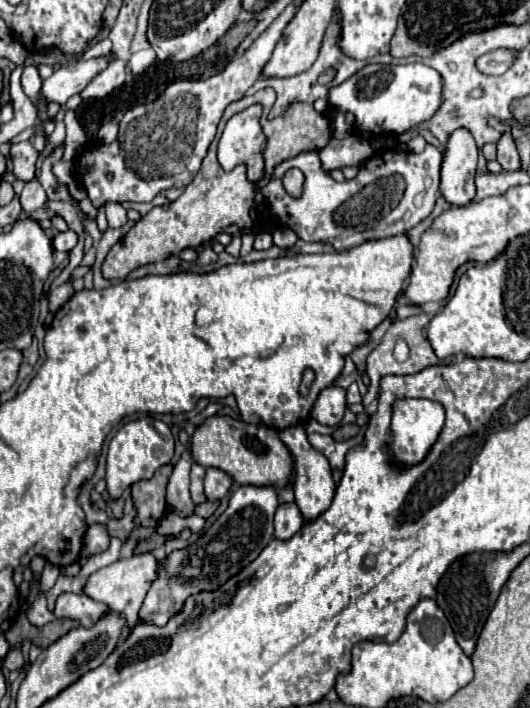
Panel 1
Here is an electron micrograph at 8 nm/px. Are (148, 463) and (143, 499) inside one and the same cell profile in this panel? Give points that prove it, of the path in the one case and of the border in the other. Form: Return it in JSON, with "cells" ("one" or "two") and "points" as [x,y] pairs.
{"cells":"two","points":[[131,487],[132,485],[134,485],[134,483],[149,481],[154,476],[154,473],[156,473],[156,471],[160,467],[170,464]]}

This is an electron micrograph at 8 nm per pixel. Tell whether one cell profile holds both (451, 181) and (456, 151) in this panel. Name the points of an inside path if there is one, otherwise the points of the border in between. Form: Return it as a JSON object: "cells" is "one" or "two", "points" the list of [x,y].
{"cells":"one","points":[[451,166]]}

